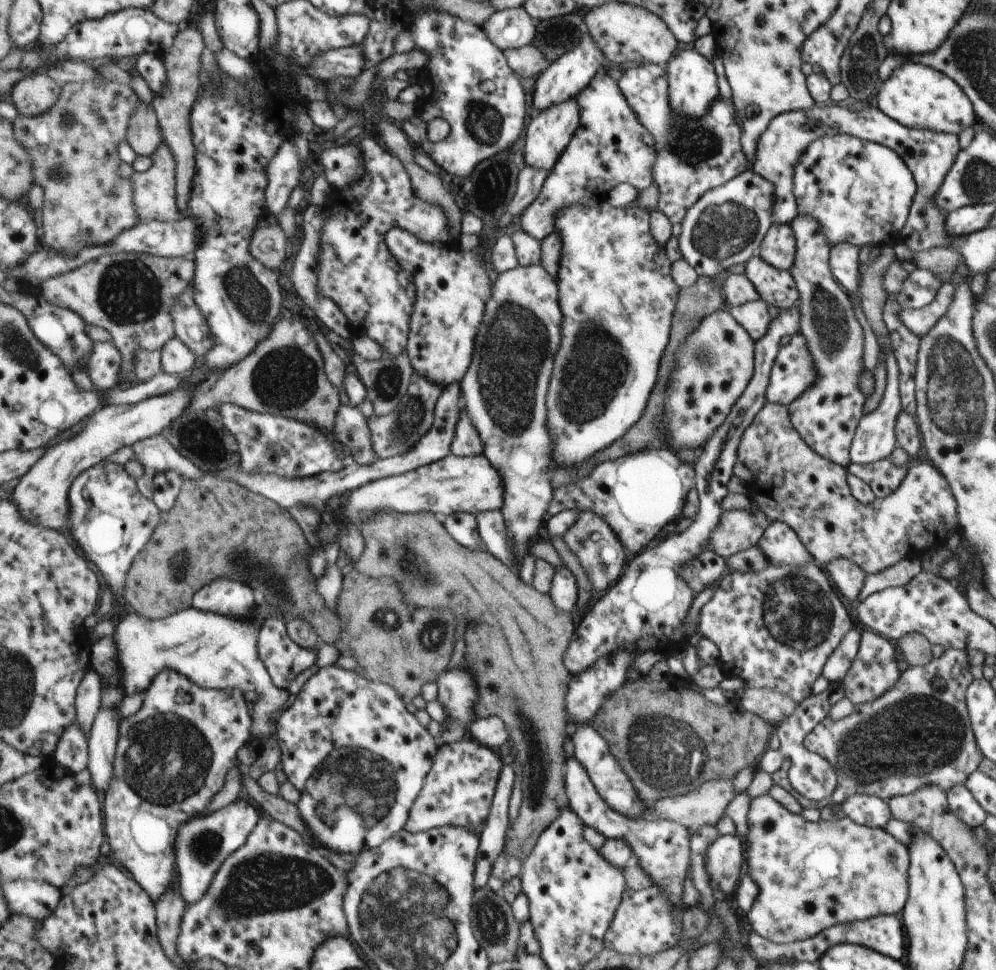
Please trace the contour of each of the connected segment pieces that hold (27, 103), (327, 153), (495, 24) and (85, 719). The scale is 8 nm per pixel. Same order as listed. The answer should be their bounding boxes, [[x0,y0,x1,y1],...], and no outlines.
[[11,74,62,116],[319,143,365,189],[482,6,536,50],[76,668,102,739]]

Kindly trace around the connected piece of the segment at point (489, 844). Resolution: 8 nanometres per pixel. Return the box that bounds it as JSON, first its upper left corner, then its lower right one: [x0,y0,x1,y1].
[474,765,513,889]

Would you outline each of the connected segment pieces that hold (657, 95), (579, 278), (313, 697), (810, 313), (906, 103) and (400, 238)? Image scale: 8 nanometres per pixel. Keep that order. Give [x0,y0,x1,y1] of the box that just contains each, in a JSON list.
[[619,63,750,224],[545,201,680,467],[277,665,440,855],[786,213,864,468],[872,62,980,135],[386,227,492,388]]

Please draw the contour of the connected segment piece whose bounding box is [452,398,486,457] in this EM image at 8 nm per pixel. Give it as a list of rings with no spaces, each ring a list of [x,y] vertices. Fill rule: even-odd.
[[[462,400],[462,413],[456,426],[456,435],[452,444],[452,453],[460,457],[479,456],[484,454],[486,443],[474,425],[465,400]]]

